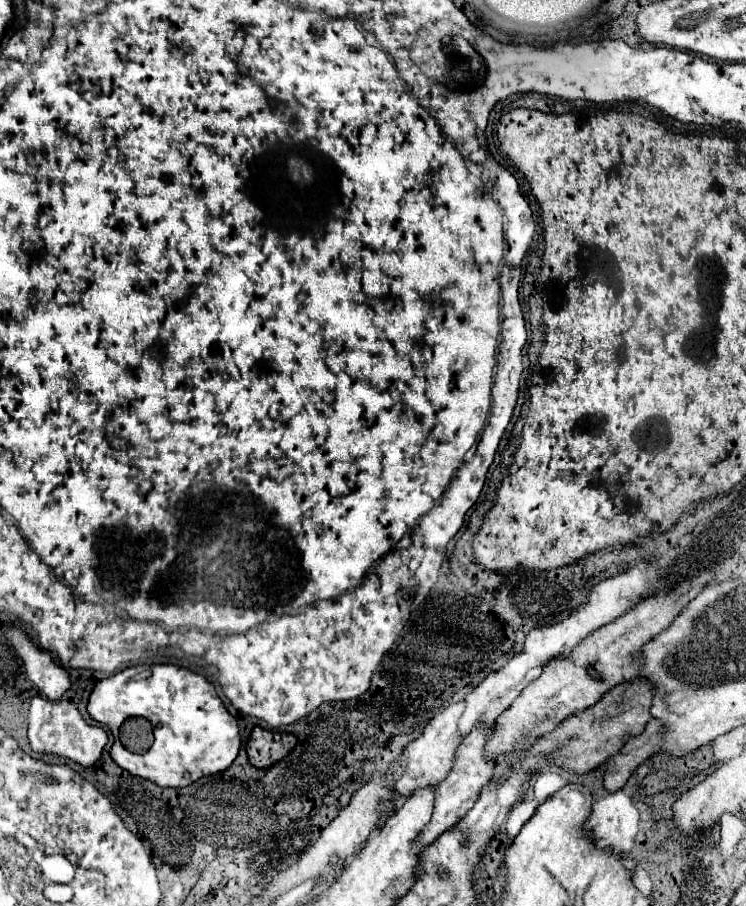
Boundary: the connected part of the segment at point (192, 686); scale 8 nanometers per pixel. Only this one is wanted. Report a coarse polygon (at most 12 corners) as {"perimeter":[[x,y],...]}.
{"perimeter":[[139,664],[87,712],[111,758],[161,788],[223,772],[237,718],[205,676]]}

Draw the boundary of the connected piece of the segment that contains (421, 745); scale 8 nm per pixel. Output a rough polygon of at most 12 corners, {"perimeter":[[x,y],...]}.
{"perimeter":[[465,700],[439,712],[403,756],[397,788],[439,784],[463,742]]}

